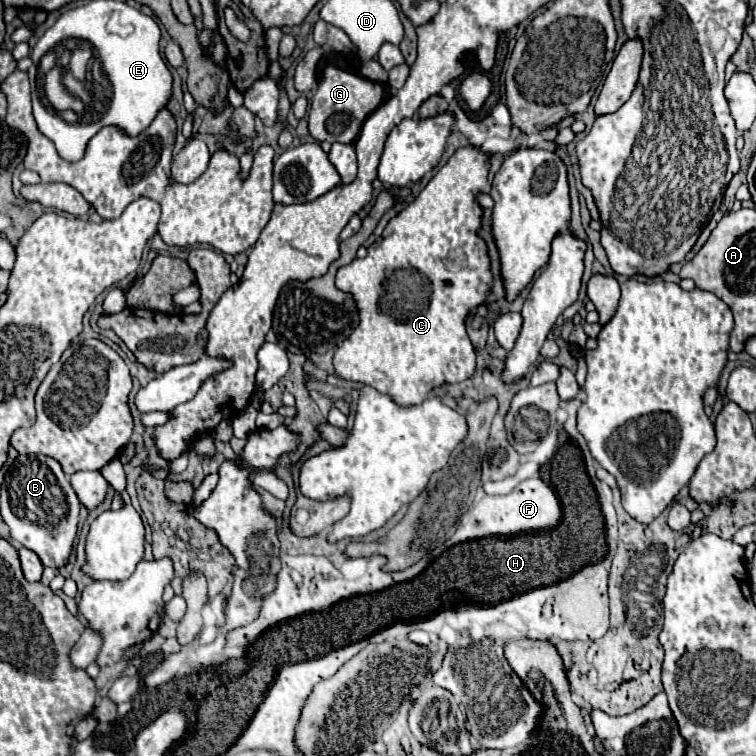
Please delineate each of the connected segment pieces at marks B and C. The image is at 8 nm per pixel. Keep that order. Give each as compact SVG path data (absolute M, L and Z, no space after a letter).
M19 455L17 461L9 467L3 487L1 487L1 517L11 529L11 539L19 541L23 547L37 553L41 563L45 567L61 569L69 563L69 555L73 551L73 541L77 535L77 523L79 523L79 499L61 471L61 465L47 455Z
M479 147L457 149L419 197L387 223L381 243L373 243L365 259L353 259L337 271L337 287L353 293L359 307L359 327L339 345L333 357L339 377L375 387L401 405L421 403L433 389L473 377L477 355L465 331L465 319L469 309L481 305L493 287L489 249L477 233L483 217L477 195L491 191L487 181L489 167L491 155Z

